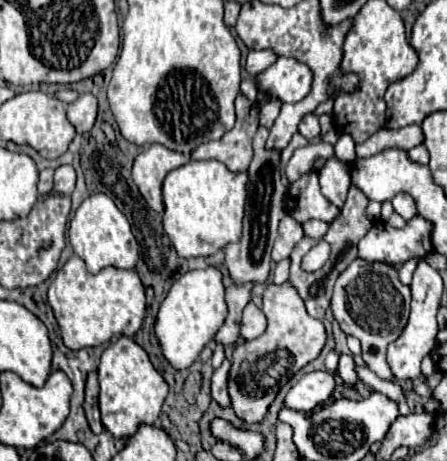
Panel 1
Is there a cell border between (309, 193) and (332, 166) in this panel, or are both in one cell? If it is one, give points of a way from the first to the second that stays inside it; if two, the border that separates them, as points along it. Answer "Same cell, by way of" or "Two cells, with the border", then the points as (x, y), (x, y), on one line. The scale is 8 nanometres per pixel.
Two cells, with the border (318, 171), (320, 189), (323, 196), (333, 206), (340, 209)

